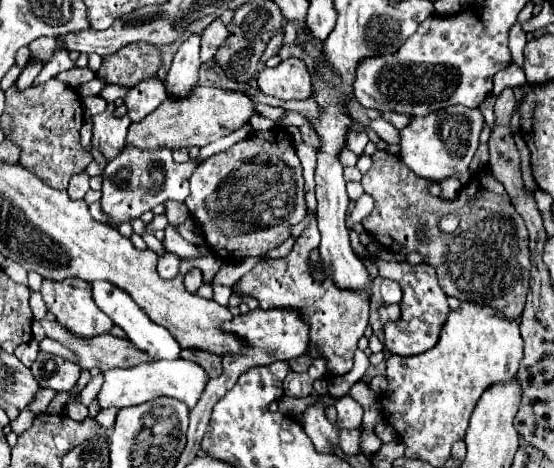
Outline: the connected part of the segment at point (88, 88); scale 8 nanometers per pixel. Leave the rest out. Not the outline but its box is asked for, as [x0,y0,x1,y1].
[79,78,105,98]

